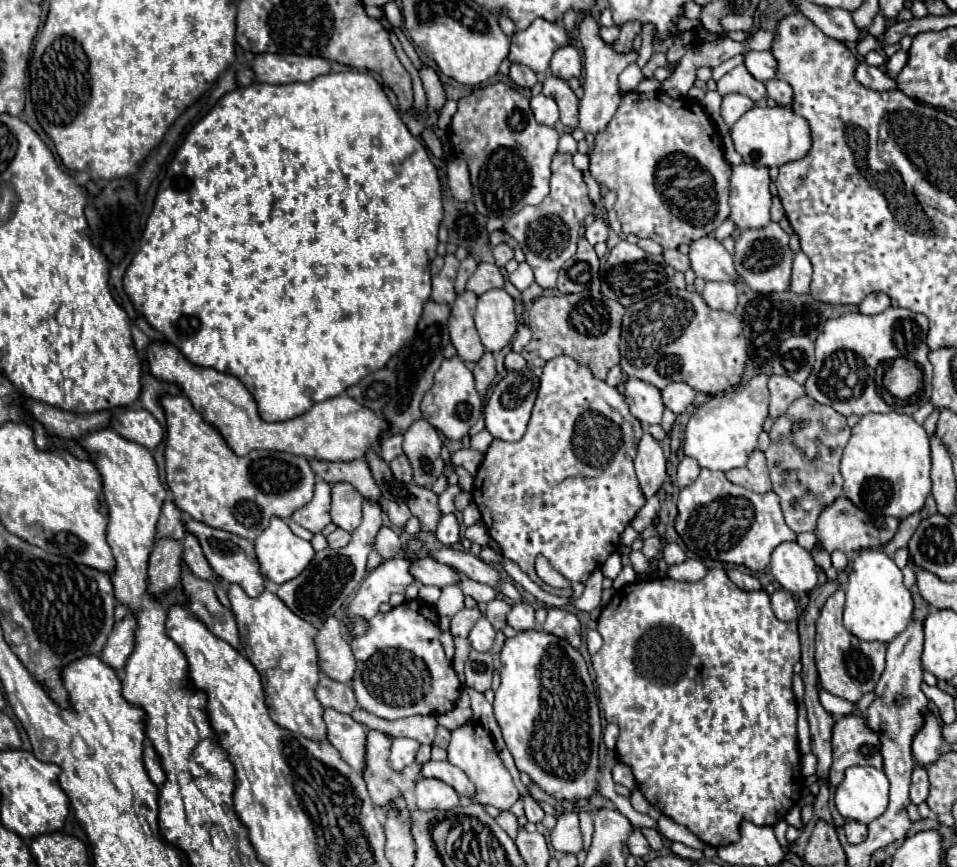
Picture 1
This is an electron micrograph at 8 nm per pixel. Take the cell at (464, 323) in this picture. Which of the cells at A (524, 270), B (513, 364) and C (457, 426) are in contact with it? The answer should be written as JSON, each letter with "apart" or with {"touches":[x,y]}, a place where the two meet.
{"A":"apart","B":"apart","C":{"touches":[461,359]}}

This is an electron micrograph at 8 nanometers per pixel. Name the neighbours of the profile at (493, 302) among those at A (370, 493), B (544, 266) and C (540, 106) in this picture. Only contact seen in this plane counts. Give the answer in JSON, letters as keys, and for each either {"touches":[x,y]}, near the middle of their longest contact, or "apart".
{"A":"apart","B":"apart","C":"apart"}

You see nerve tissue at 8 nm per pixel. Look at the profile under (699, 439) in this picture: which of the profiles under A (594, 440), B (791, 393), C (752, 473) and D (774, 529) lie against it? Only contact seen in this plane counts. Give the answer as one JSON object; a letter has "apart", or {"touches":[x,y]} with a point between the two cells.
{"A":"apart","B":{"touches":[768,397]},"C":{"touches":[743,465]},"D":{"touches":[713,469]}}

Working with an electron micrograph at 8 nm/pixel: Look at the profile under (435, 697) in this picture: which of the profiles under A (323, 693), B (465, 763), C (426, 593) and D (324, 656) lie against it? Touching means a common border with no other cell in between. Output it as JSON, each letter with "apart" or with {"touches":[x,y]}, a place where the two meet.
{"A":{"touches":[354,695]},"B":"apart","C":{"touches":[425,602]},"D":{"touches":[355,659]}}

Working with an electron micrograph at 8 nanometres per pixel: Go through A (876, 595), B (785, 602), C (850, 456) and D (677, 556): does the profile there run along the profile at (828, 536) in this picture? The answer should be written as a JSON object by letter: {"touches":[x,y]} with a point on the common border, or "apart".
{"A":{"touches":[867,548]},"B":"apart","C":{"touches":[869,512]},"D":"apart"}

